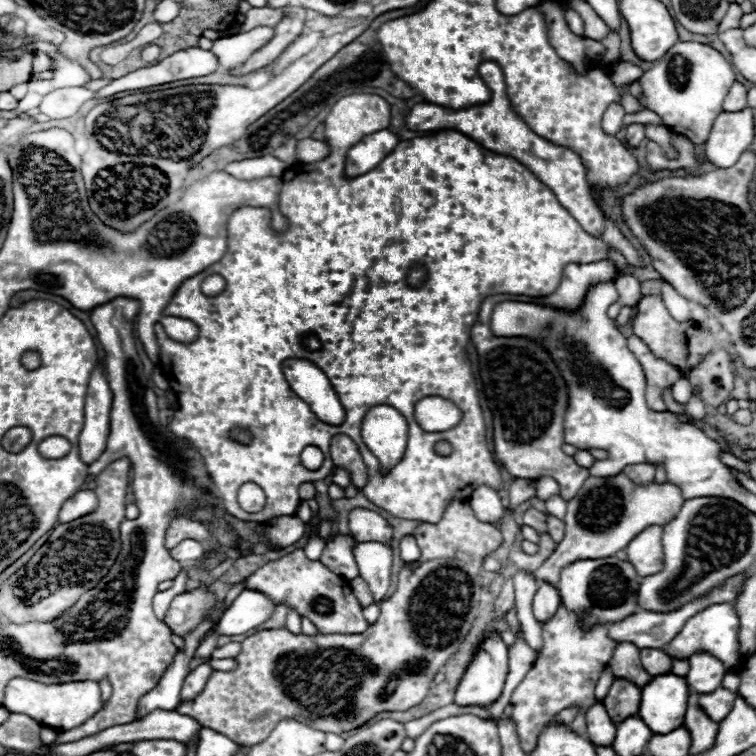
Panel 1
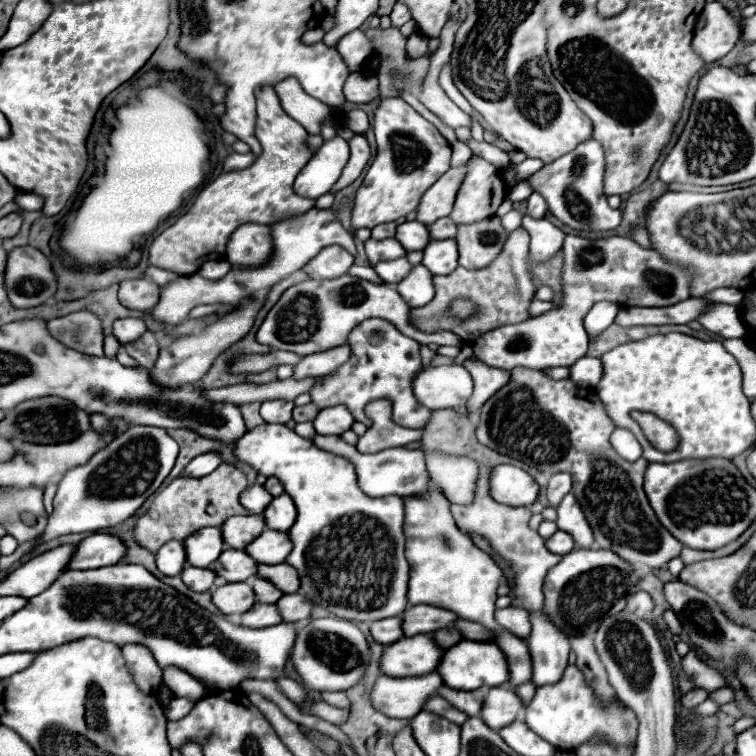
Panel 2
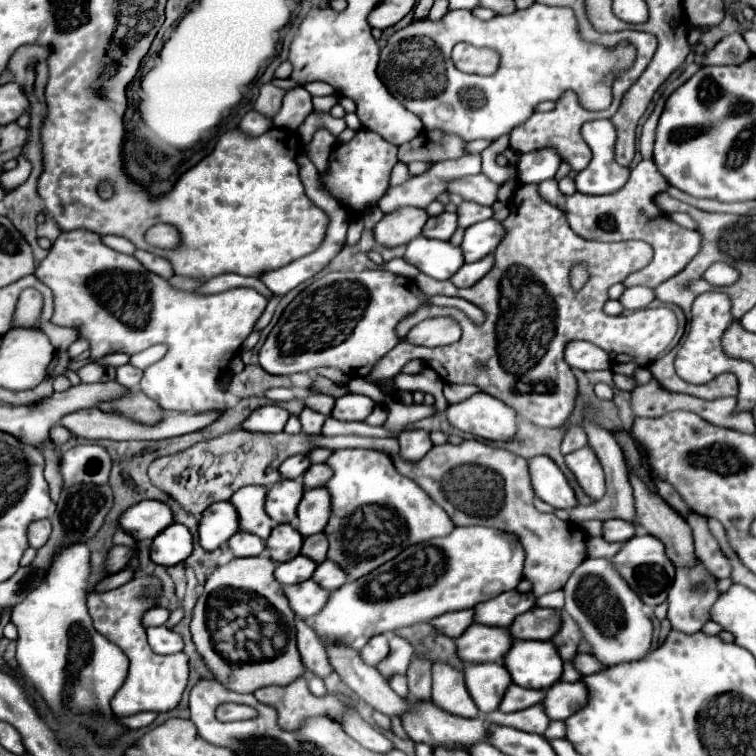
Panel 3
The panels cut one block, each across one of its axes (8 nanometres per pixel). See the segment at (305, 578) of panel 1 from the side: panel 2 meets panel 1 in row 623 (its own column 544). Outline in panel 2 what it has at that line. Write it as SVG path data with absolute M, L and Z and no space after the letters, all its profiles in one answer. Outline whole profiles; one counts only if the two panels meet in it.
M568 234L564 238L562 256L564 256L564 266L562 266L562 298L560 298L560 302L554 304L554 308L550 308L548 312L544 312L540 316L532 316L518 324L506 324L492 332L482 334L472 344L474 356L480 362L494 366L494 368L502 368L502 370L512 370L516 366L534 368L534 370L542 370L548 366L570 366L578 358L582 358L588 350L588 334L582 326L584 324L582 320L594 304L606 300L606 302L614 302L618 306L670 306L670 304L690 298L690 290L688 290L690 270L684 270L680 266L674 266L674 264L662 260L662 256L658 256L658 252L654 252L650 248L642 248L640 244L636 244L630 238L612 236L612 238L602 238L602 240L588 240L588 238Z

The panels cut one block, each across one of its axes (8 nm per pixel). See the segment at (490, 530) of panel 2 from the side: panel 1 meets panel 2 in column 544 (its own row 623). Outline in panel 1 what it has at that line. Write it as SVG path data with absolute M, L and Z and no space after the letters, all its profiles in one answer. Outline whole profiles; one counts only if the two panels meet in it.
M562 604L558 608L558 612L554 614L554 618L546 624L542 624L542 638L544 638L544 648L538 652L536 656L536 662L532 666L532 670L526 674L526 678L518 684L518 688L514 690L512 698L510 698L510 704L512 704L512 720L516 724L516 732L520 736L520 746L522 750L528 754L532 752L532 748L536 746L536 740L542 732L542 728L564 708L570 708L570 706L578 706L578 714L576 718L570 722L570 730L580 734L580 736L586 736L586 716L584 714L584 708L588 712L588 708L596 702L594 700L594 688L596 688L596 682L600 678L600 672L608 666L610 658L612 658L612 652L616 648L616 640L612 640L608 636L608 626L596 626L596 628L590 628L590 630L582 630L578 626L578 616L570 614Z

